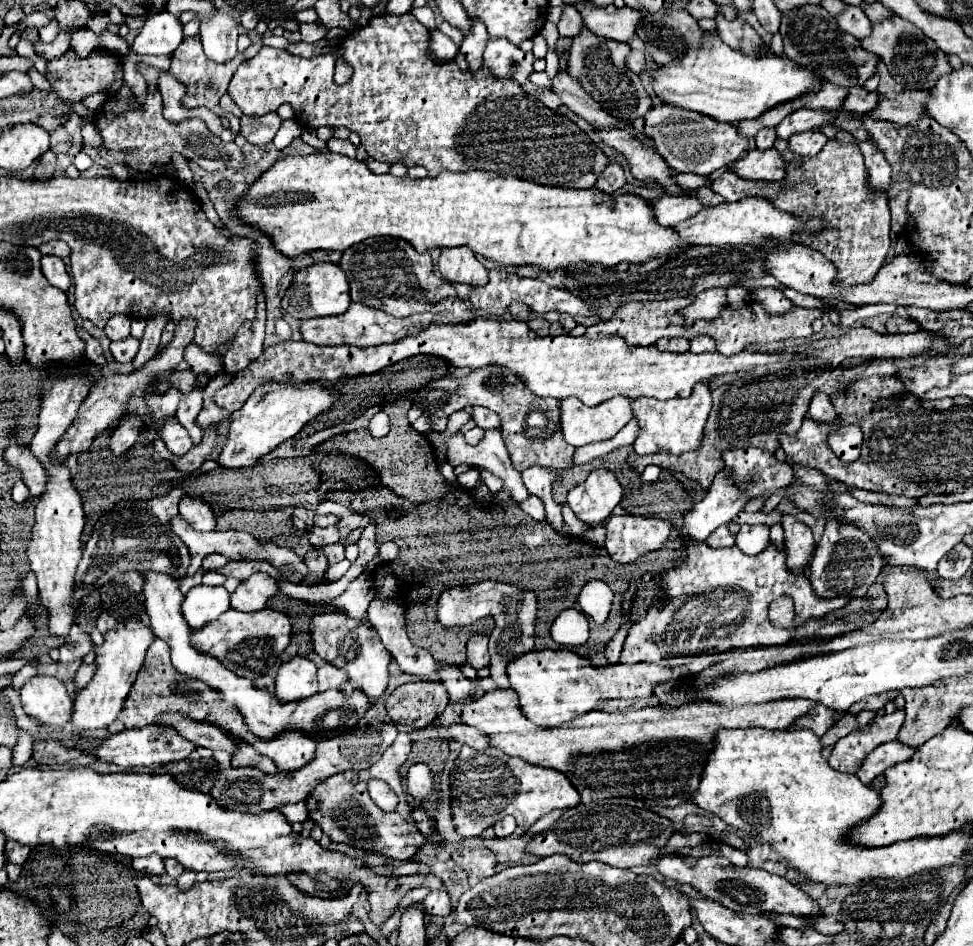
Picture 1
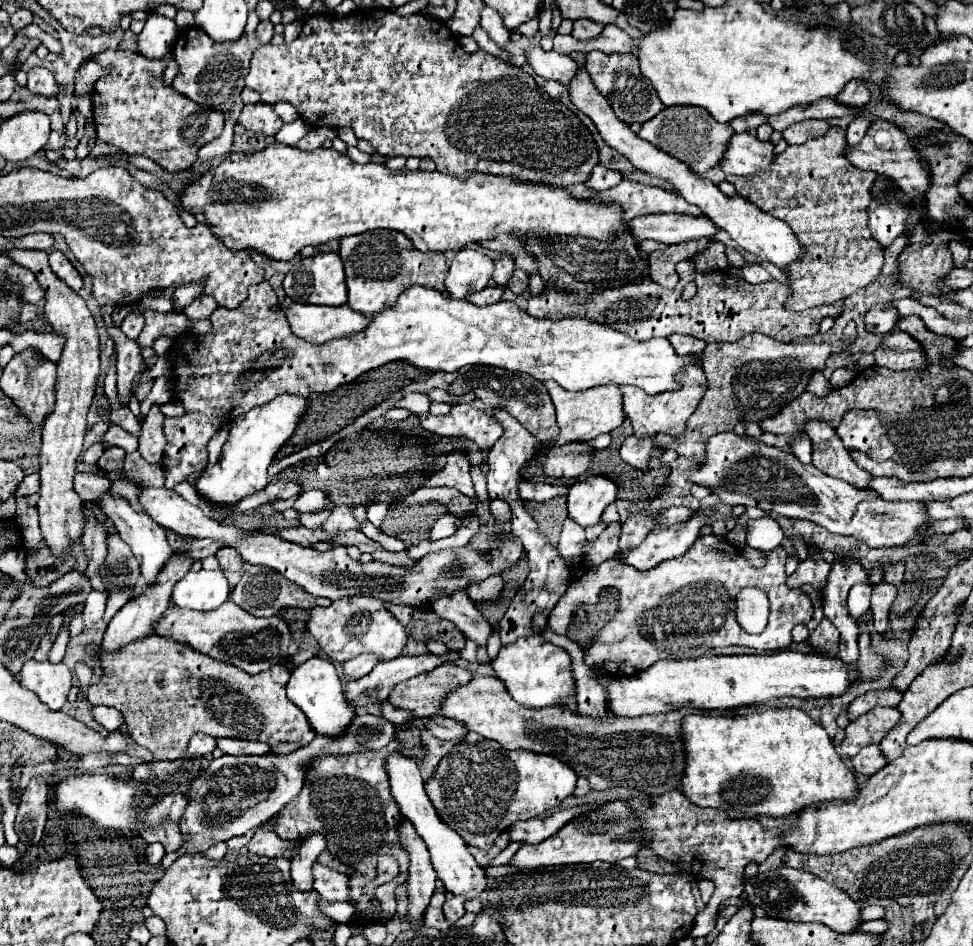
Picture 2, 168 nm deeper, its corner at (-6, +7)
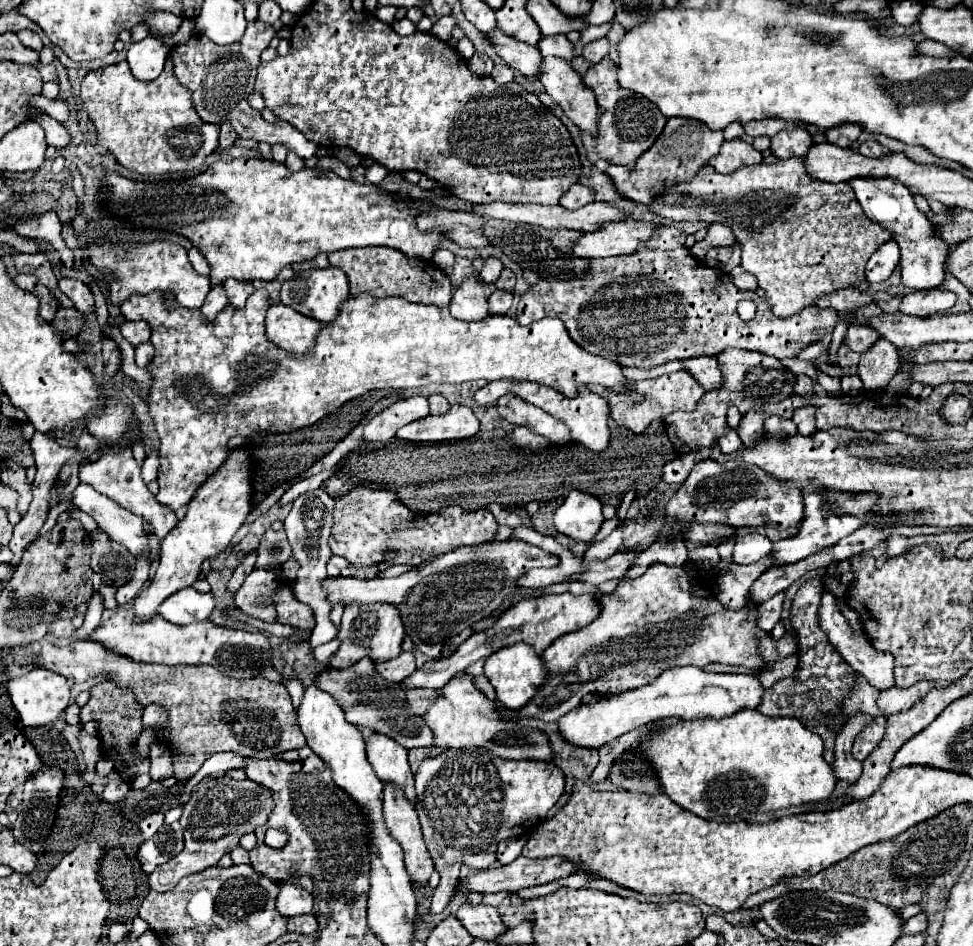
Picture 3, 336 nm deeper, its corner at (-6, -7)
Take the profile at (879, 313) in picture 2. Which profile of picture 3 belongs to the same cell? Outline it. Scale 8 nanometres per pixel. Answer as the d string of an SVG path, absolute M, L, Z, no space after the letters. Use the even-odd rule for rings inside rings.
M849 325L847 335L845 335L845 343L849 345L849 349L857 351L857 353L865 353L873 341L877 341L881 335L877 335L877 331L873 331L871 327L865 325Z

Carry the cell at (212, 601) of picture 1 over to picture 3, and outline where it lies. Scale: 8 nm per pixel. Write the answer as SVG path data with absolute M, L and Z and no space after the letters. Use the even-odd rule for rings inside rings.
M185 587L183 591L173 593L169 599L161 603L157 613L175 625L189 625L197 621L207 621L211 611L215 609L215 595L195 591L193 587Z

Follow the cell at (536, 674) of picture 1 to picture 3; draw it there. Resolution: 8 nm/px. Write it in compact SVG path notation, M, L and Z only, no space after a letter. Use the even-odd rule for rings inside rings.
M517 643L505 649L499 649L497 653L489 655L485 661L485 677L489 679L489 683L495 687L497 699L513 711L519 711L521 707L525 707L535 695L537 691L541 691L541 687L547 681L547 667L545 663L535 655L533 647L525 645L525 643Z

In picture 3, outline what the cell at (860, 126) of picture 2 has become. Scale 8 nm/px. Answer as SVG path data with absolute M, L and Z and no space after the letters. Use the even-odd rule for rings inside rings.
M865 141L859 145L859 153L867 155L867 157L881 157L887 153L887 149L877 141Z

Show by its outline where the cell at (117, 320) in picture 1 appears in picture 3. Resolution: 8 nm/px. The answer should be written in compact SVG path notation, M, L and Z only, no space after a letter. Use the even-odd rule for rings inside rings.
M123 321L119 325L119 329L121 329L121 335L133 347L137 347L137 345L141 345L141 343L145 343L145 341L151 339L151 327L149 327L147 321Z

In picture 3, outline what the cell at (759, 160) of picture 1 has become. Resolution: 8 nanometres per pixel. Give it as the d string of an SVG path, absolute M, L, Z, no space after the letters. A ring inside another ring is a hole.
M743 139L725 141L719 155L709 161L709 165L721 175L729 175L741 167L757 165L757 163L763 163L763 155L757 153L757 149L753 149Z

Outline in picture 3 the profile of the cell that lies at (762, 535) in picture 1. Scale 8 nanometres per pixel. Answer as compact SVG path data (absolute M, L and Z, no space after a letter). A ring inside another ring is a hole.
M747 533L743 537L737 537L735 551L733 551L733 561L739 565L749 565L759 561L761 557L771 553L771 539L761 533Z

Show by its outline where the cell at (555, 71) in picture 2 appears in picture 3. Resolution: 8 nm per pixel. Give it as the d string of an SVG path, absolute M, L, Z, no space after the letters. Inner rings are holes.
M499 29L491 31L489 33L489 39L495 47L495 51L503 57L503 61L517 69L523 77L527 79L537 79L539 81L539 73L541 73L541 53L537 51L537 47L531 47L531 45L525 45L525 43L519 43L517 39L511 39L509 35L501 35Z

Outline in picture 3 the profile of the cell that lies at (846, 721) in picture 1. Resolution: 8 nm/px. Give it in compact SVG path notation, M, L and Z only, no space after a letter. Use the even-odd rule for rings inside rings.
M919 681L919 683L915 683L913 687L907 687L907 689L891 687L891 689L885 689L885 691L879 693L877 705L883 711L883 715L889 717L893 713L901 713L901 711L911 709L917 701L921 701L927 695L927 691L931 687L935 687L931 681Z

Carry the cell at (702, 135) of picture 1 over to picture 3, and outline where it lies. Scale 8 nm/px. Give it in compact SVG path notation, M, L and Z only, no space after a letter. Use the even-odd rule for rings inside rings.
M673 117L667 121L663 133L657 137L653 147L649 147L649 151L637 157L633 169L611 165L605 173L613 179L621 195L637 203L649 203L657 199L663 191L675 187L677 183L689 183L689 179L693 179L693 175L697 175L697 171L701 171L701 167L705 167L709 159L713 159L719 153L723 141L725 139L721 131L711 131L701 121Z

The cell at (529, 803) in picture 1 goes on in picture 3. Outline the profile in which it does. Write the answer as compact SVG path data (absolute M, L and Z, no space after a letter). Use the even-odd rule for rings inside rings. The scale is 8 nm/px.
M449 749L449 751L443 751L441 755L433 757L433 759L425 759L421 763L421 767L417 769L415 773L415 789L417 789L417 813L419 813L419 821L421 821L421 827L423 827L423 837L425 837L425 843L427 843L427 849L433 857L433 863L435 863L435 869L439 871L441 875L441 883L437 885L433 897L431 897L431 915L441 915L445 911L445 907L449 905L451 897L455 895L455 889L457 889L457 879L459 879L459 867L461 865L471 865L473 869L489 869L495 861L497 861L497 845L499 841L505 841L509 837L523 837L523 835L529 835L535 827L539 827L547 813L553 809L553 805L559 801L559 797L565 793L565 775L563 771L553 765L553 763L545 763L545 761L507 761L507 759L501 759L497 755L493 755L491 751L485 751L485 749L477 749L477 751L471 751L471 749ZM427 789L429 789L429 795L433 797L433 805L431 807L425 807L427 803Z

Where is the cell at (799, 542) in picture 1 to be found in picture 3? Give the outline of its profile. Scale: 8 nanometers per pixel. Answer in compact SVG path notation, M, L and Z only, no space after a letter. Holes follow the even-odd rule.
M823 591L823 597L821 597L821 603L819 603L819 623L821 623L821 629L825 631L825 635L829 637L831 645L841 653L841 657L855 669L859 671L875 689L883 691L883 689L889 689L895 685L893 681L893 657L885 651L877 651L871 647L869 641L863 639L861 633L853 633L845 621L845 617L841 615L839 607L837 607L837 601L833 597L833 593L829 591Z

